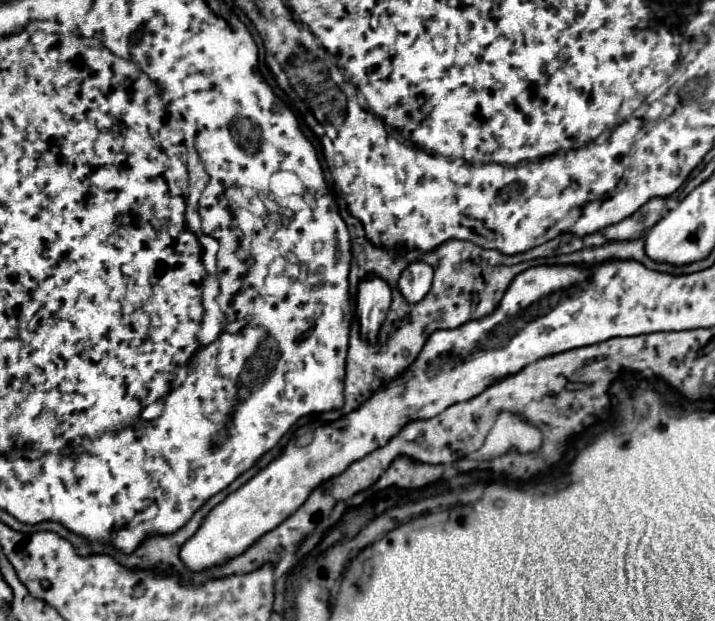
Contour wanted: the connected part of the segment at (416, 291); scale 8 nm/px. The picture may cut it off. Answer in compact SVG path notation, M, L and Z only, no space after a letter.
M411 262L399 278L399 290L407 302L415 304L421 298L425 298L425 294L431 288L431 282L433 282L431 266L427 266L427 262Z

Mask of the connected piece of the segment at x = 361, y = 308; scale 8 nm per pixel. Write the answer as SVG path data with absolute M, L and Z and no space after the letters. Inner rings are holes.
M369 274L359 282L357 292L357 316L361 326L361 336L375 342L379 326L391 304L391 288L377 274Z

